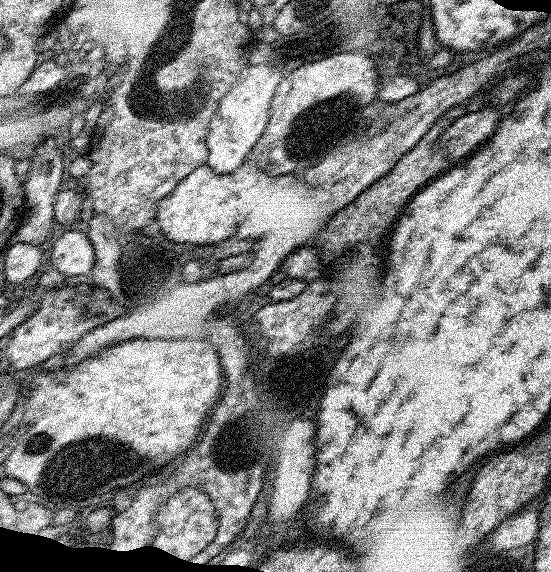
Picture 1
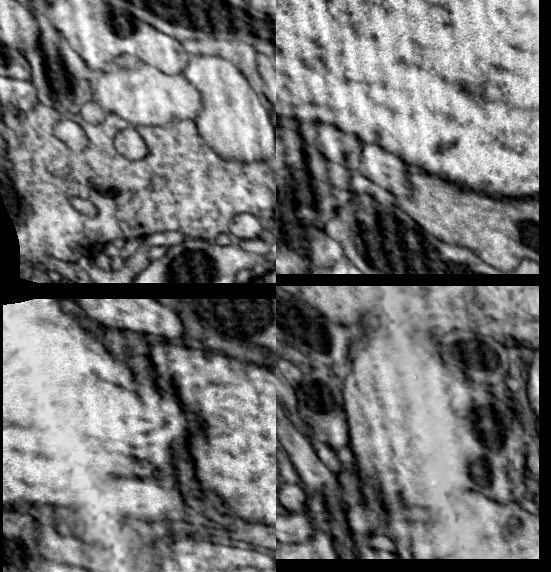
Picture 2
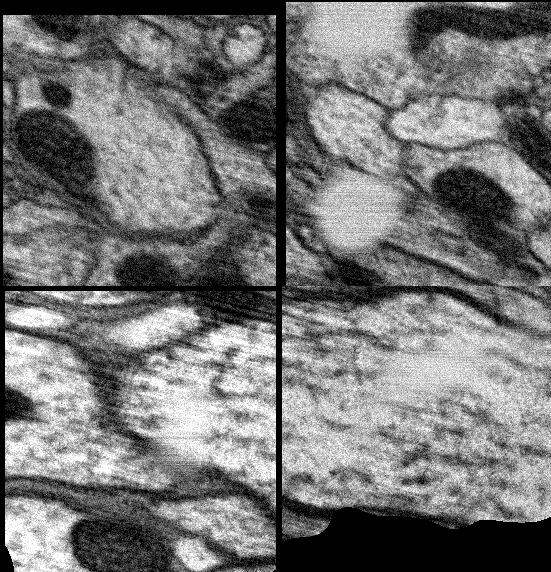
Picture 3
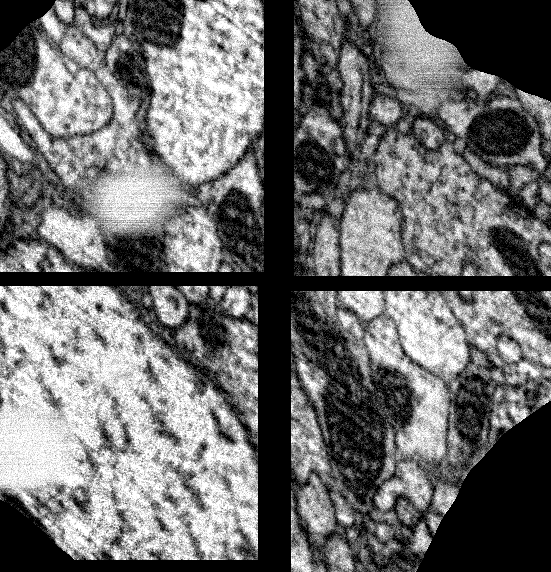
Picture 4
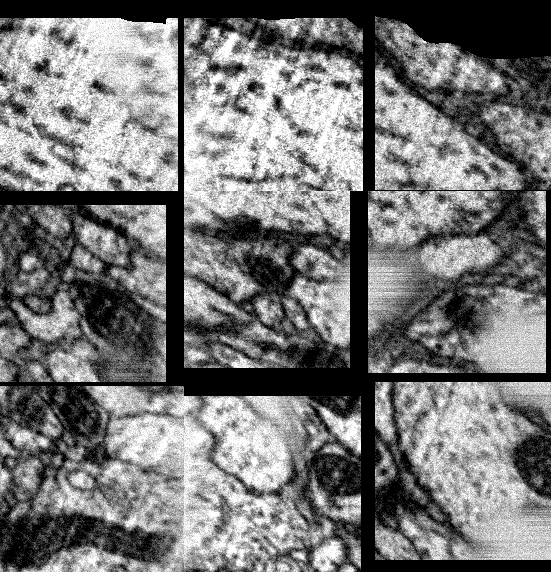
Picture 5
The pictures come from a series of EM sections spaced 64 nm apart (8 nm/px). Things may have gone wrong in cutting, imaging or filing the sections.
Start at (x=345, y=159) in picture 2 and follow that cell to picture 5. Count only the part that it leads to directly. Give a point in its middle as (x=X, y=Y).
(x=52, y=217)

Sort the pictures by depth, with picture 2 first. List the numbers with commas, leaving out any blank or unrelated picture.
2, 4, 5, 3, 1

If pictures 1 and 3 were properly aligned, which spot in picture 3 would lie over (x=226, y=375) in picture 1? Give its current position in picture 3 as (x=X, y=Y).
(x=202, y=235)

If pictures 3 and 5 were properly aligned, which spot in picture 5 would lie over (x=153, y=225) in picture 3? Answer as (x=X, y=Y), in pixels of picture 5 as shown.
(x=448, y=368)

